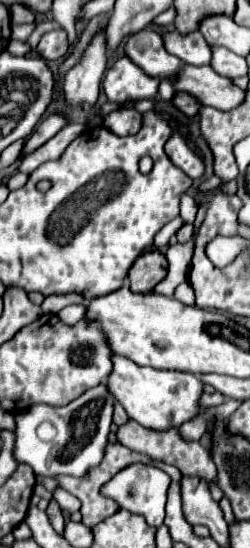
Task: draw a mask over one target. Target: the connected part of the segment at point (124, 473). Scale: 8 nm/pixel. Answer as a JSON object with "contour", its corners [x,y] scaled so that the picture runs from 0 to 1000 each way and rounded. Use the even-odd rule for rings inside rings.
{"contour":[[[528,845],[472,859],[432,881],[408,885],[408,900],[440,907],[448,914],[472,918],[480,929],[504,929],[520,936],[552,936],[584,947],[584,954],[640,962],[656,951],[656,922],[664,922],[664,900],[680,889],[680,870],[648,863],[648,856],[616,849],[576,849],[576,845]]]}

